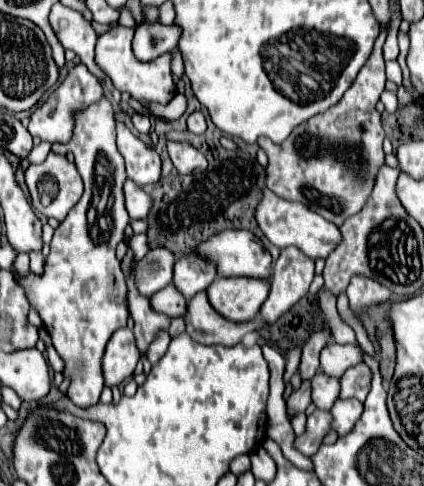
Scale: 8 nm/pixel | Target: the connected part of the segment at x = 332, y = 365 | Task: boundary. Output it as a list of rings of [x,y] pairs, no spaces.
[[[328,344],[320,354],[320,368],[328,376],[340,378],[348,368],[364,362],[362,350],[354,344]]]

